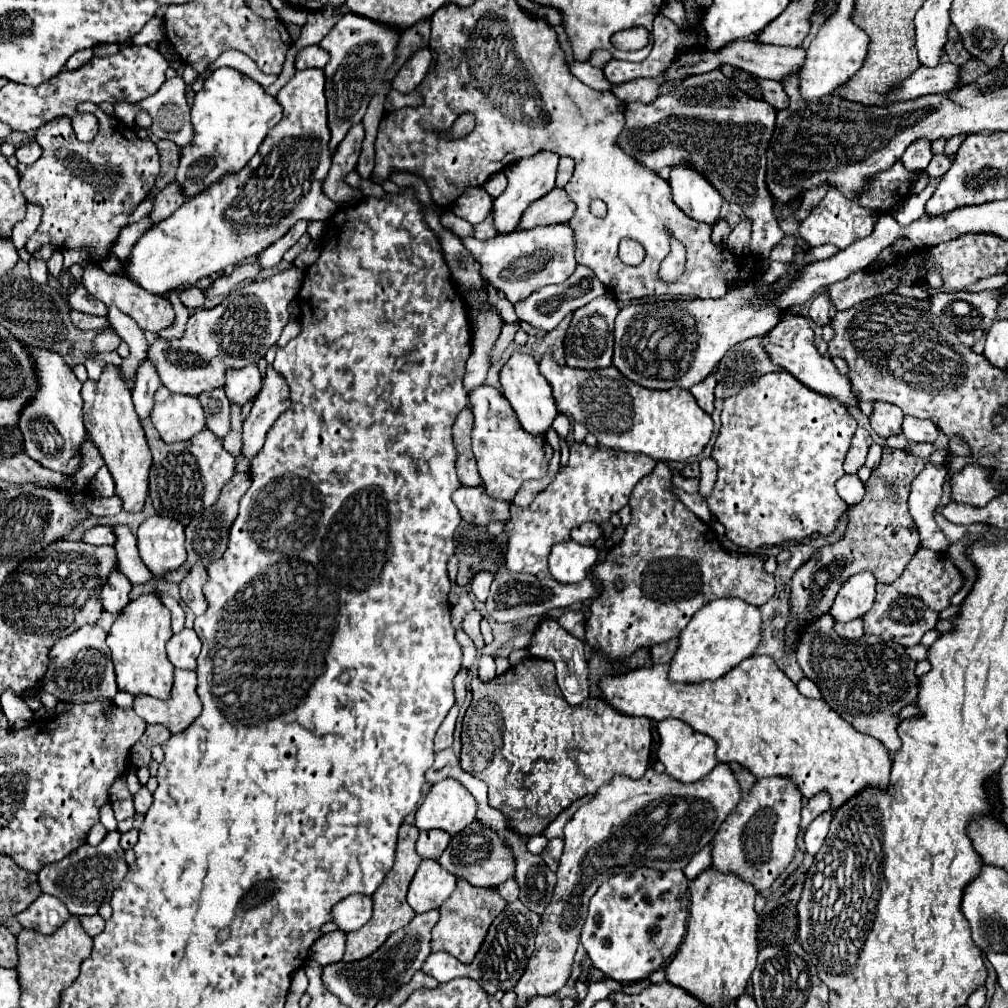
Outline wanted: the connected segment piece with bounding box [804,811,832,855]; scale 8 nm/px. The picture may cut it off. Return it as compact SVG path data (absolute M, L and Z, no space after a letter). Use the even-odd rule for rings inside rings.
M826 811L826 813L822 813L820 817L816 817L816 819L810 823L810 827L808 827L806 835L804 835L806 851L808 851L810 855L816 855L816 853L820 851L820 847L824 845L826 835L828 835L828 827L830 827L830 821L832 821L832 815L830 815L830 811Z

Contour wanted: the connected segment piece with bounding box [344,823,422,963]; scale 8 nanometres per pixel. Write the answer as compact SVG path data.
M402 823L400 825L400 831L398 831L398 843L396 843L396 861L390 869L390 873L386 875L386 881L382 881L382 885L376 889L376 893L372 895L374 899L374 915L372 919L358 931L350 931L348 933L348 941L346 941L346 955L344 955L344 961L350 963L350 961L360 961L364 957L368 957L370 953L374 953L388 937L390 933L394 933L396 929L404 927L406 923L410 923L410 919L416 915L412 911L412 907L408 905L406 901L406 891L408 891L408 885L420 865L420 857L414 849L416 845L416 839L418 839L418 829L414 825L408 825L408 823Z

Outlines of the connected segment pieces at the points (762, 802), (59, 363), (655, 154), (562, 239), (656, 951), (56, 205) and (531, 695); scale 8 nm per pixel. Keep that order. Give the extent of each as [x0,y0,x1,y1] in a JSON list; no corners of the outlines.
[[712,777,802,893],[20,347,86,475],[618,71,784,259],[460,223,576,305],[582,867,688,983],[20,103,160,263],[462,657,652,835]]

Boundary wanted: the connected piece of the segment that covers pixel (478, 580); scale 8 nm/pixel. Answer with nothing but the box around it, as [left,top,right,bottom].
[470,573,492,601]

